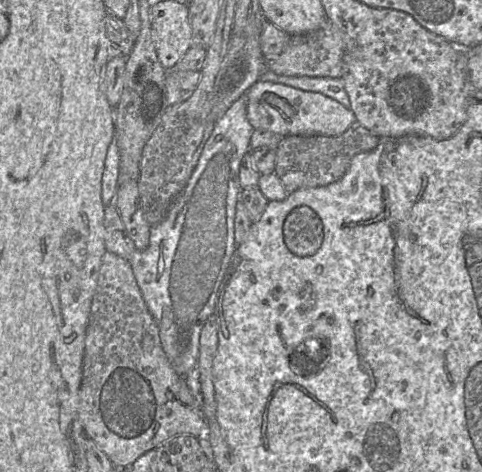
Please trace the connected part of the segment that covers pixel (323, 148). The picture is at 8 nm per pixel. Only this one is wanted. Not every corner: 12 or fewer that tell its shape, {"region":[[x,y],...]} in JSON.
{"region":[[285,136],[274,173],[288,194],[326,186],[379,140],[338,136]]}

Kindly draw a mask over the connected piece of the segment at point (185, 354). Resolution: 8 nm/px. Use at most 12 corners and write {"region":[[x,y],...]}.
{"region":[[243,94],[130,263],[177,375],[235,250]]}

